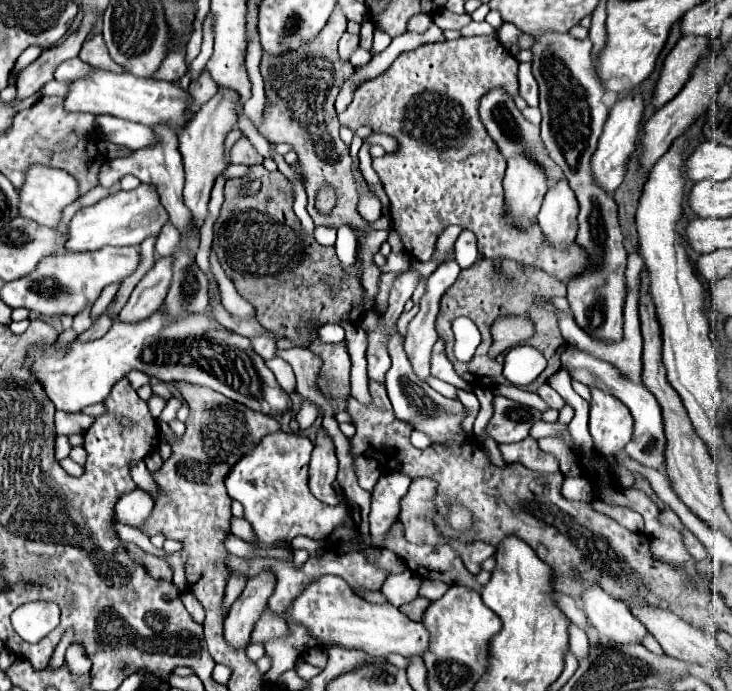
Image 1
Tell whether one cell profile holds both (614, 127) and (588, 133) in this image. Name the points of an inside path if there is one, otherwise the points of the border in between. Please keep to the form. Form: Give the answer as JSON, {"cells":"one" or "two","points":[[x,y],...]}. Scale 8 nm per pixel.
{"cells":"two","points":[[610,106],[609,117],[606,119],[601,137],[598,139],[597,149],[590,159],[590,173],[593,175],[594,185],[598,187]]}

